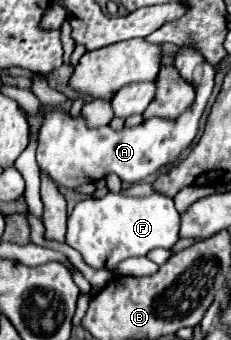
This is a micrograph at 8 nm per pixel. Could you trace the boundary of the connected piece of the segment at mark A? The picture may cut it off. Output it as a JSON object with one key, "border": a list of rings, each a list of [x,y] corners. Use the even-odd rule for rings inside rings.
{"border":[[[181,47],[175,57],[175,67],[195,87],[195,101],[187,109],[187,113],[179,115],[177,119],[169,121],[143,121],[137,127],[123,127],[121,131],[111,129],[109,125],[91,129],[87,127],[83,115],[71,117],[61,109],[45,111],[39,133],[37,133],[37,165],[45,171],[55,183],[63,187],[77,187],[81,183],[93,183],[107,173],[117,173],[125,183],[137,183],[147,175],[153,175],[163,165],[173,163],[195,139],[199,129],[199,119],[207,105],[207,99],[213,91],[213,77],[215,69],[209,65],[199,51]]]}

